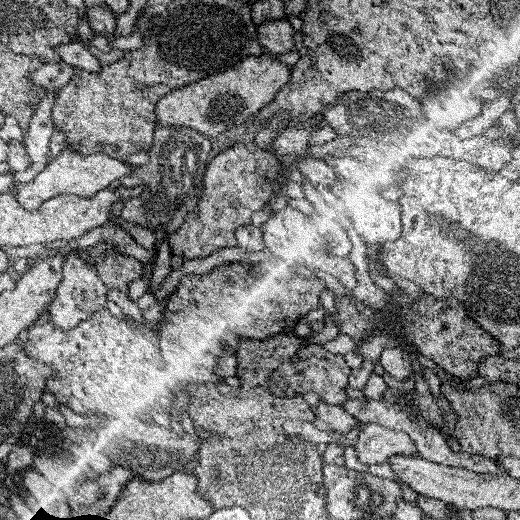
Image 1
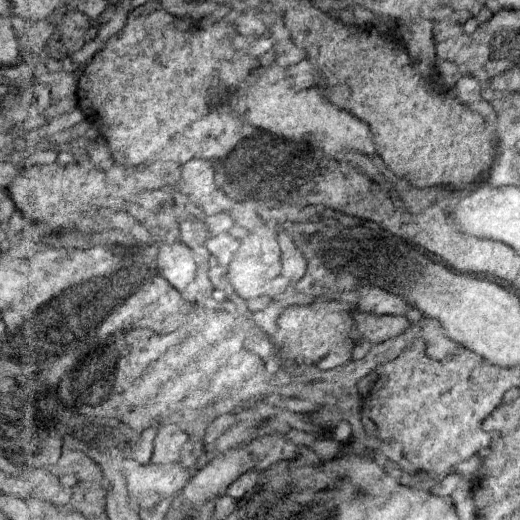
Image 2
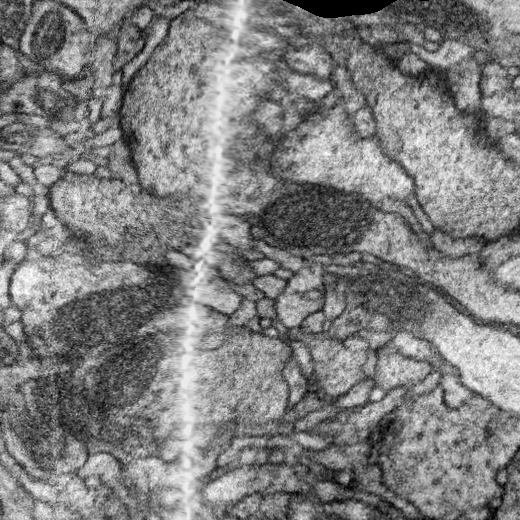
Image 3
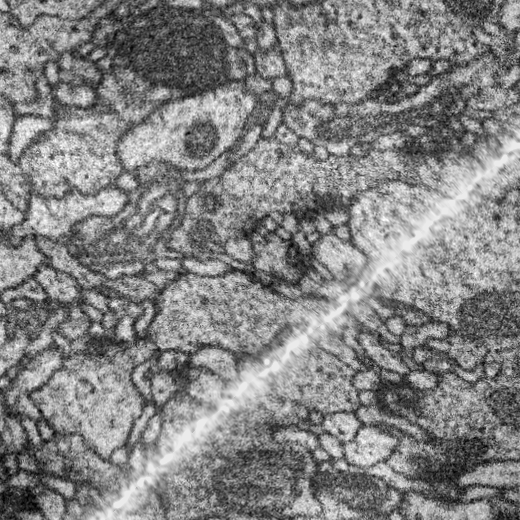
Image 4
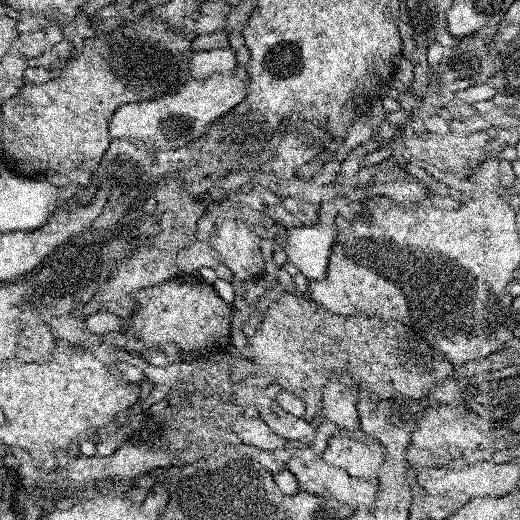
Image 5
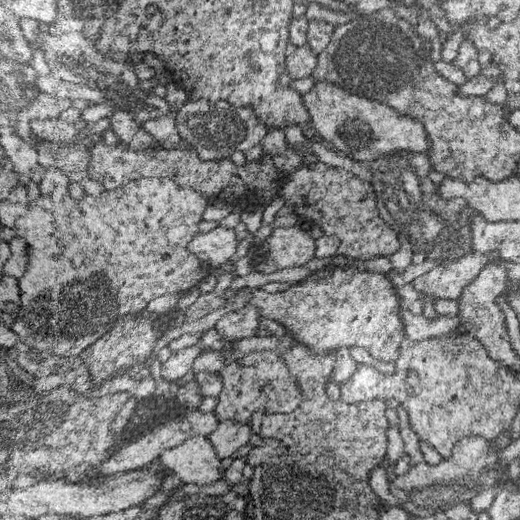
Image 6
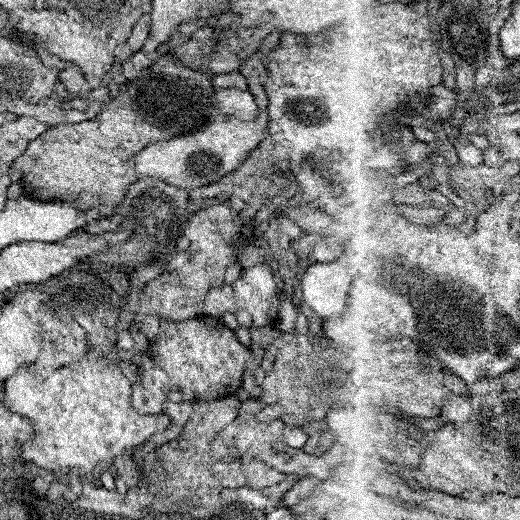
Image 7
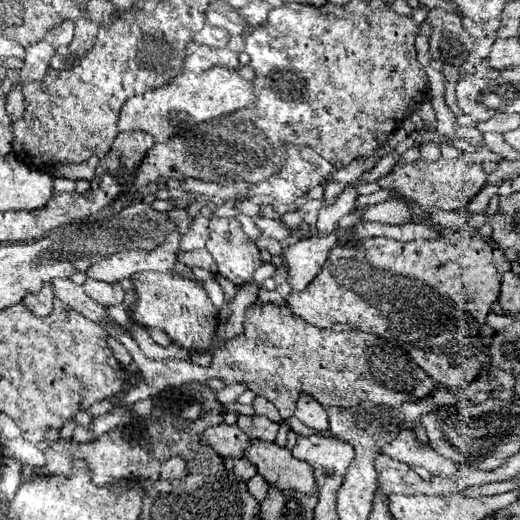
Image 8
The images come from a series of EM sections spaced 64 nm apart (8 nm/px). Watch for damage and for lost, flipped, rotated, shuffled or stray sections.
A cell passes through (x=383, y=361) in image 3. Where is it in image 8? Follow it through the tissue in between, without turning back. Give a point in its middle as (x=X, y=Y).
(x=104, y=292)

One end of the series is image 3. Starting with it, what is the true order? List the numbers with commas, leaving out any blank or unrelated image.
3, 2, 8, 5, 7, 1, 6, 4

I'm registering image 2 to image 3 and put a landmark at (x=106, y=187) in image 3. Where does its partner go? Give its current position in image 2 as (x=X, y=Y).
(x=72, y=172)

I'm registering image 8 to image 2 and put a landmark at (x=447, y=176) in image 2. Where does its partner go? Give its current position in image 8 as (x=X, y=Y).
(x=54, y=152)

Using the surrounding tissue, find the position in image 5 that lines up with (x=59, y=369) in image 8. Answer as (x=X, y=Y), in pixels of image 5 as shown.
(x=71, y=406)

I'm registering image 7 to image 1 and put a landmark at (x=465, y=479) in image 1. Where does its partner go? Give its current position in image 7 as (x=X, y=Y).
(x=420, y=513)

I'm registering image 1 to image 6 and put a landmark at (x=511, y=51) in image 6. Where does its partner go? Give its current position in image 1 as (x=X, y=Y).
(x=59, y=25)

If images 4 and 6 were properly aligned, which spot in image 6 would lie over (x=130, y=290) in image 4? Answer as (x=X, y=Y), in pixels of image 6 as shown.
(x=428, y=284)

